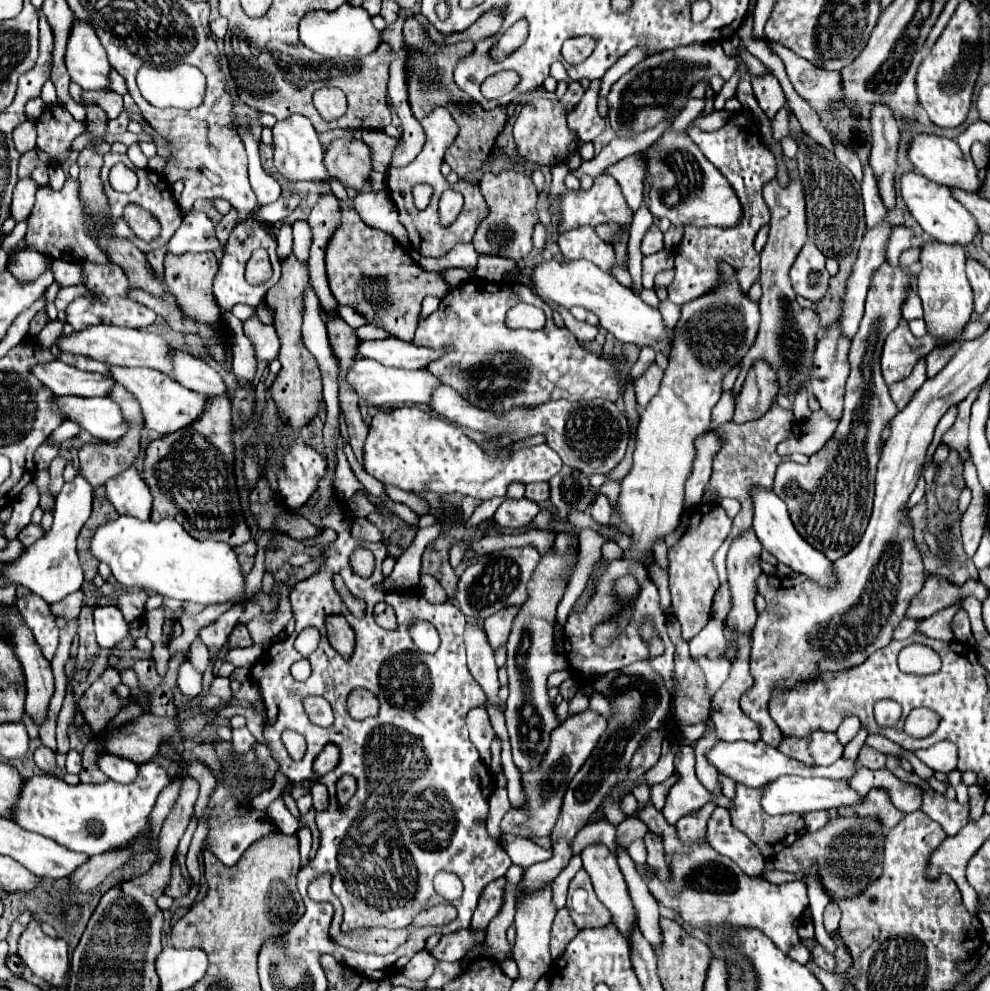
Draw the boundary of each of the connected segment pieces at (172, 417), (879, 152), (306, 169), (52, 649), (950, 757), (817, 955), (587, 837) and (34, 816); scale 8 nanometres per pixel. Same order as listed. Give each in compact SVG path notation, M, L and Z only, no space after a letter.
M110 366L116 382L120 382L124 388L128 388L136 400L142 406L142 414L144 414L144 424L148 430L160 434L160 436L168 436L176 430L182 430L184 426L196 422L196 418L200 418L200 414L204 412L206 402L210 400L206 394L196 394L184 386L180 386L176 380L168 378L166 374L158 372L158 370L150 370L150 368L120 368L120 366Z
M872 106L872 154L870 164L876 172L880 196L886 208L896 206L896 154L900 144L900 128L888 106Z
M294 114L282 122L278 122L274 128L274 166L278 172L288 178L288 180L318 180L318 182L328 182L332 192L340 200L347 200L347 192L344 186L337 180L328 178L328 170L324 166L324 150L318 140L318 134L308 122L306 116Z
M28 594L16 598L16 608L22 616L22 622L26 622L26 626L34 634L34 640L40 646L44 658L52 660L58 648L60 632L50 612L50 606L44 600L40 600L36 594Z
M936 742L934 746L926 748L926 750L918 750L916 756L934 772L952 772L956 770L956 758L958 758L958 750L956 746L952 746L952 742Z
M814 944L814 948L812 948L812 960L816 962L816 966L820 966L826 972L834 970L834 956L830 956L830 952L826 948L822 948L820 944Z
M600 820L600 822L596 822L596 824L590 824L590 826L584 826L580 832L578 832L578 836L576 836L576 840L572 840L572 854L576 856L576 854L580 854L588 844L592 844L592 842L604 842L612 852L616 852L616 848L614 848L614 836L616 836L616 826L614 824L610 824L610 822L606 822L606 820Z
M146 762L138 768L138 776L130 784L104 782L104 784L76 784L70 786L60 778L32 776L22 788L14 822L24 830L38 832L56 840L74 852L88 856L120 850L136 842L136 838L148 836L150 812L156 804L158 794L168 786L170 776L156 762Z

